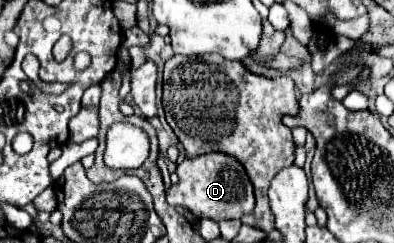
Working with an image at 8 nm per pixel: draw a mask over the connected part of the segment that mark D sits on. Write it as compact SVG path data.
M210 152L196 158L186 158L176 168L180 182L166 190L166 200L172 206L186 206L196 218L210 218L214 222L240 220L244 214L254 212L252 182L246 178L244 166L226 154Z

